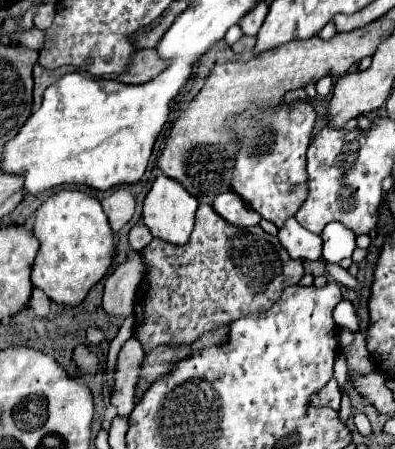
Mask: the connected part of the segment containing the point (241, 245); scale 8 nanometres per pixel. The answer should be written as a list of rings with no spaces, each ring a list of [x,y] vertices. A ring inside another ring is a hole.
[[[199,204],[195,228],[193,228],[191,240],[185,246],[175,246],[155,238],[141,252],[141,258],[145,262],[145,276],[135,296],[133,336],[141,342],[145,354],[149,354],[157,346],[193,344],[205,332],[231,324],[243,316],[265,312],[275,304],[275,300],[281,296],[281,292],[287,286],[299,284],[299,280],[305,274],[303,262],[287,256],[287,250],[281,246],[277,236],[267,234],[261,226],[239,228],[239,226],[227,224],[209,204]]]

